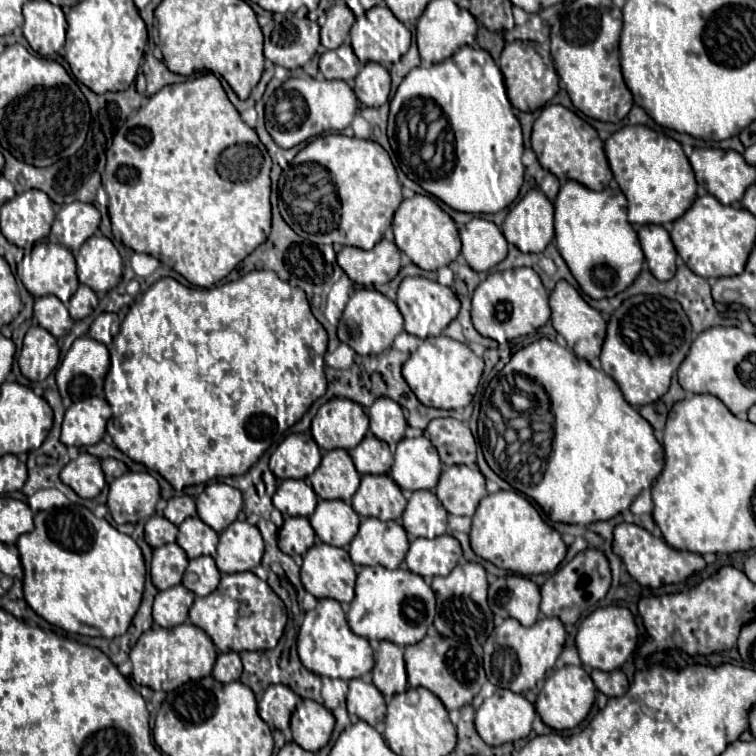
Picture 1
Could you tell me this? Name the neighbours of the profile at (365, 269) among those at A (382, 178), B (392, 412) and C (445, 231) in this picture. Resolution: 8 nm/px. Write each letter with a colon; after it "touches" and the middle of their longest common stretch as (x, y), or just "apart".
A: touches (361, 248)
B: apart
C: touches (397, 246)

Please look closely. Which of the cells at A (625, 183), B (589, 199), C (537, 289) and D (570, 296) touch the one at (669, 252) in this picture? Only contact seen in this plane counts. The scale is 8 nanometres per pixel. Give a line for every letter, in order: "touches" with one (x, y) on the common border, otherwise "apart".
A: touches (651, 223)
B: touches (640, 246)
C: apart
D: apart

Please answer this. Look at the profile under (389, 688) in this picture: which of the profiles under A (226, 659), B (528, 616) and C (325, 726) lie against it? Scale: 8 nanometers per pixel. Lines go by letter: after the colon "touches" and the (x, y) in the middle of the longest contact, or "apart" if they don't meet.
A: apart
B: apart
C: apart

